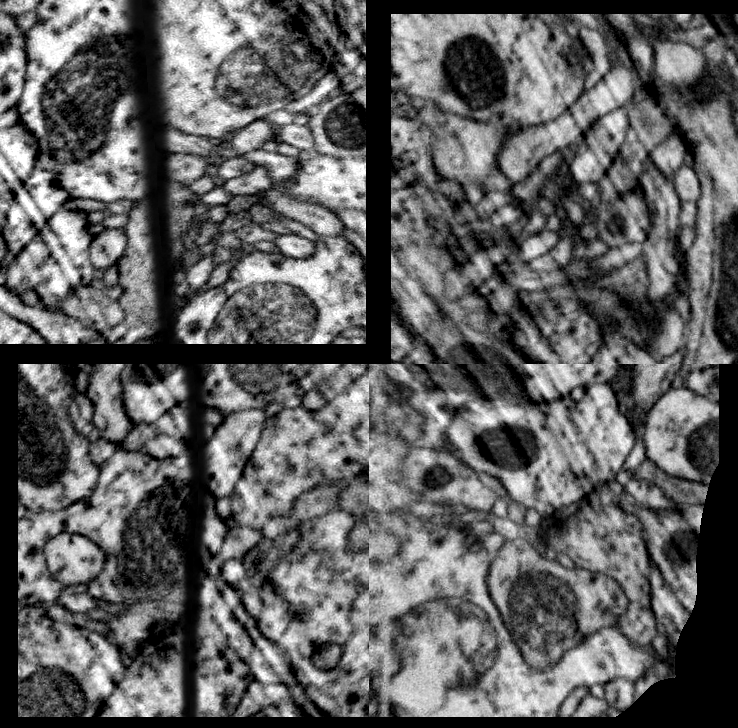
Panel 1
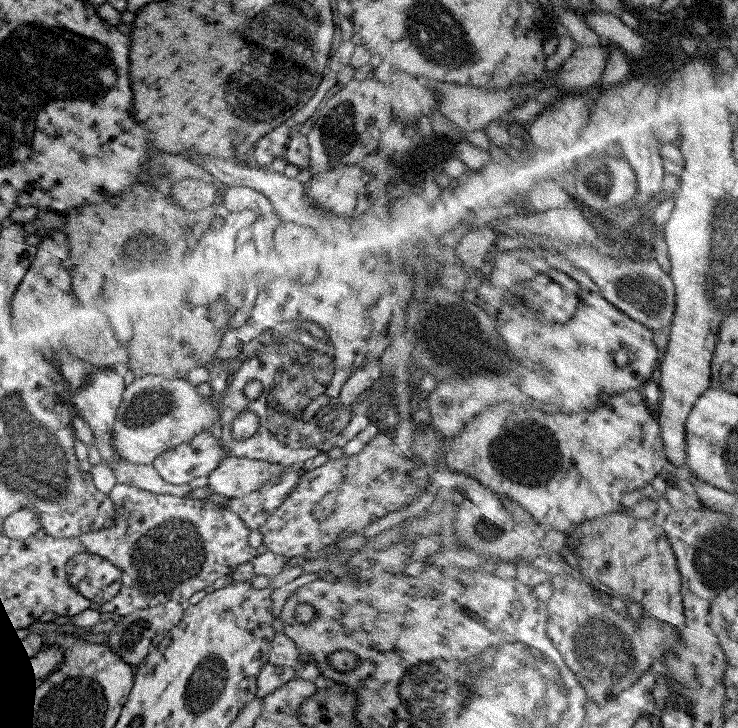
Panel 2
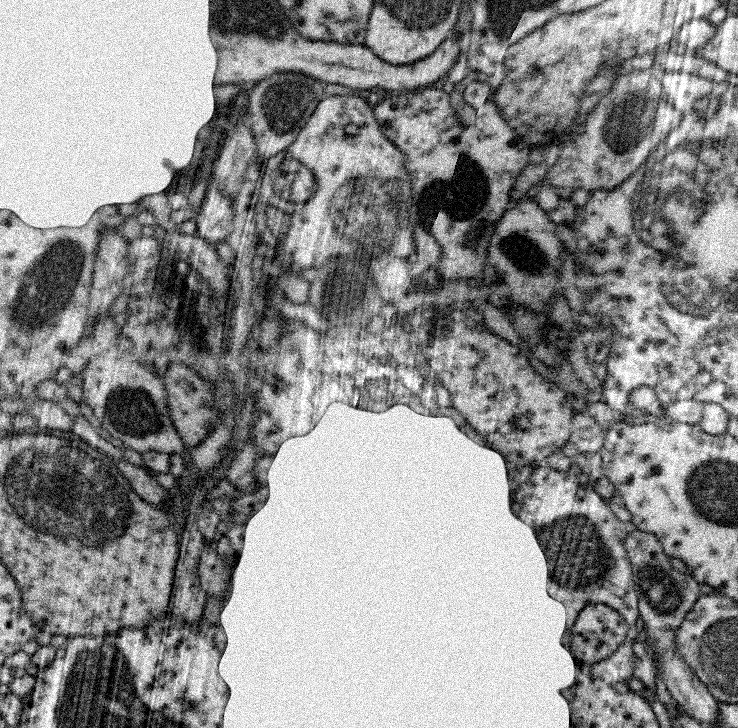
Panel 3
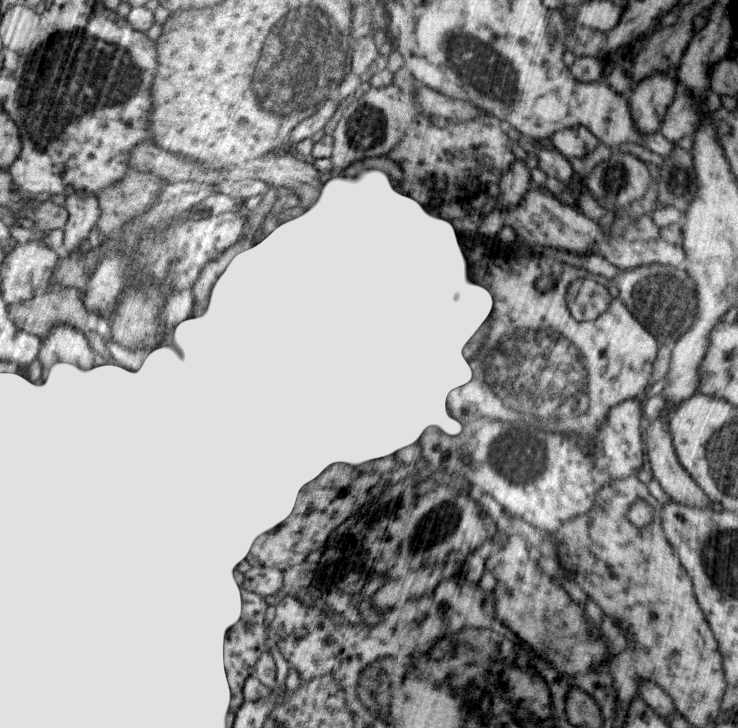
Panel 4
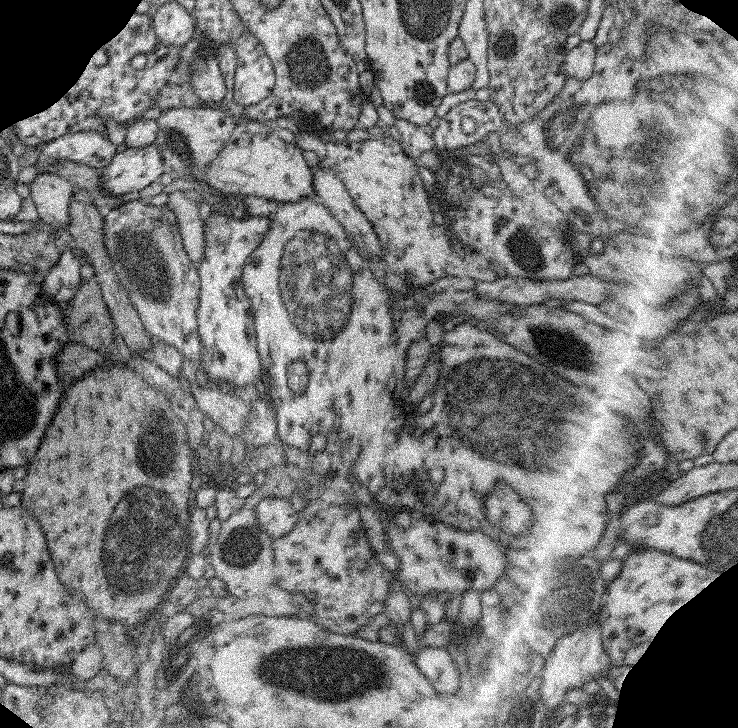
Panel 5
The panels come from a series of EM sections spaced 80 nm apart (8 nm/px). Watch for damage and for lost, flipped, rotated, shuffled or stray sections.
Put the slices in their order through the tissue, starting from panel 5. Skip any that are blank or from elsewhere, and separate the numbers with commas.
5, 4, 3, 2, 1

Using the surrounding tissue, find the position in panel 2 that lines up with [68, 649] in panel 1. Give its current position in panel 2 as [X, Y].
[92, 661]

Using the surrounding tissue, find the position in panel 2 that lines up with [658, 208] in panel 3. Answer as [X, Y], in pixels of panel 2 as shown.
[519, 671]

